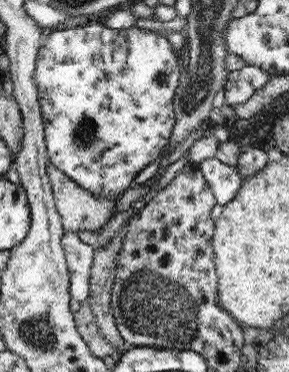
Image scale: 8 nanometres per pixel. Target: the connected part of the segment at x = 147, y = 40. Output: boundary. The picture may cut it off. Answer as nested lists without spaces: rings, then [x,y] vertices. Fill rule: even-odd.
[[[105,16],[98,17],[97,19],[65,27],[63,30],[48,32],[40,51],[37,81],[44,109],[44,118],[46,119],[47,143],[51,163],[56,164],[71,179],[82,185],[85,189],[92,191],[95,195],[108,197],[108,199],[117,199],[123,193],[127,193],[127,189],[135,183],[135,179],[151,163],[155,163],[161,155],[164,155],[166,147],[172,142],[172,137],[178,124],[178,110],[175,109],[174,103],[178,96],[178,89],[182,84],[184,71],[182,70],[178,52],[175,53],[173,51],[171,41],[167,39],[163,32],[160,32],[159,28],[156,31],[142,29],[137,26],[131,26],[123,30],[113,29],[106,25],[105,18]]]

